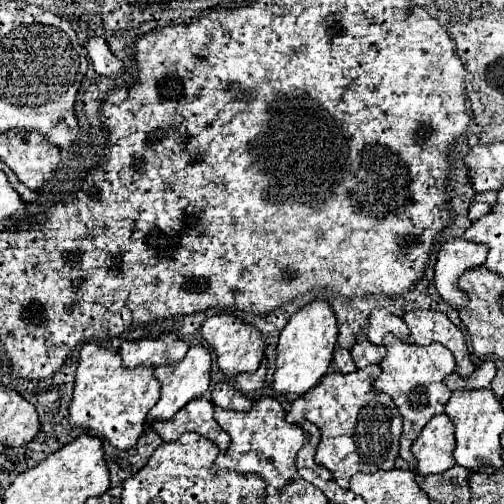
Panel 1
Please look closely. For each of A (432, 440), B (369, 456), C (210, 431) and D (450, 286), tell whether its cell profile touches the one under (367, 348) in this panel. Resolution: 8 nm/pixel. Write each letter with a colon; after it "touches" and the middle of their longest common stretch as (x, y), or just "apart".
A: apart
B: touches (368, 365)
C: apart
D: apart

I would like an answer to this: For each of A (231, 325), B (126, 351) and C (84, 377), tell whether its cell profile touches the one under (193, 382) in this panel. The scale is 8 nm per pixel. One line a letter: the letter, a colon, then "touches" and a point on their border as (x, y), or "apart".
A: touches (205, 346)
B: touches (176, 362)
C: touches (157, 399)

